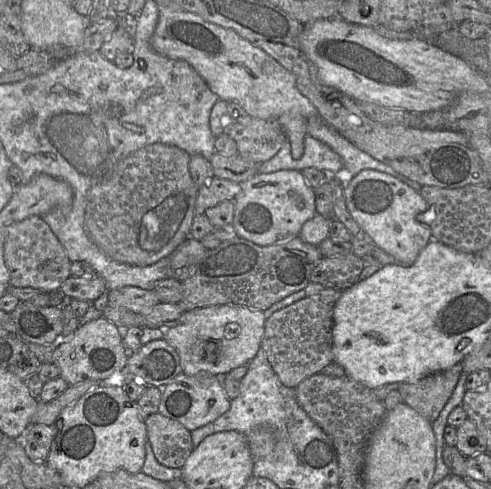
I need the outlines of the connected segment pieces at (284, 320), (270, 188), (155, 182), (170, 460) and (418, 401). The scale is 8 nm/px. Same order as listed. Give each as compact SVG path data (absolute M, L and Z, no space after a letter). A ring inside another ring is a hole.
M308 296L277 310L265 320L261 348L284 386L296 388L303 380L320 373L324 367L333 362L332 327L333 305L325 304Z
M278 170L270 173L256 173L240 183L241 191L235 197L235 213L232 225L238 237L260 246L268 246L298 237L303 224L316 214L315 194L298 170Z
M154 143L121 159L112 174L87 192L85 230L90 240L106 255L121 263L148 266L173 253L188 237L195 216L198 188L190 172L191 155L168 144Z
M158 412L148 416L144 422L157 461L169 468L182 468L194 449L191 431Z
M462 363L427 375L414 383L399 383L397 391L403 403L430 423L435 421L451 397L462 373Z

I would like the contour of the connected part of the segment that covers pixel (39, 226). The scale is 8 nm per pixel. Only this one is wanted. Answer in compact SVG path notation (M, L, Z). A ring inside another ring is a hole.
M29 216L7 228L3 243L5 264L9 271L10 286L32 287L45 293L59 291L61 285L71 276L71 261L41 216Z

